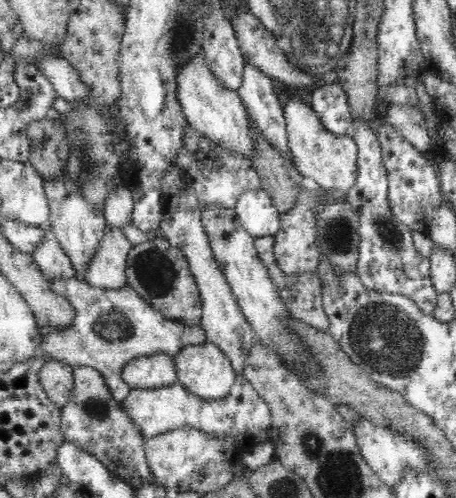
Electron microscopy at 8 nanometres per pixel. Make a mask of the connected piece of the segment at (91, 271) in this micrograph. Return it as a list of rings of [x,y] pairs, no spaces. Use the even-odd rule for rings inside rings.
[[[107,226],[100,247],[85,271],[85,281],[95,288],[121,290],[127,284],[127,258],[132,244],[122,229]]]

